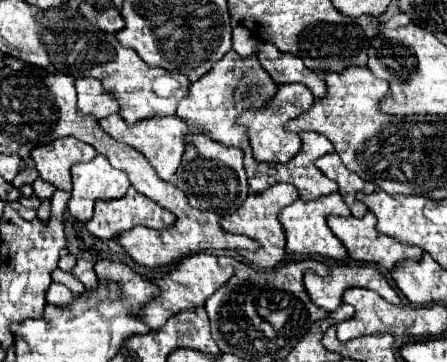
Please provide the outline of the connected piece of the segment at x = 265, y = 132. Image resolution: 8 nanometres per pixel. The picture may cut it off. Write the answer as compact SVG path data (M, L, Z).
M290 83L290 85L278 85L278 93L276 97L268 103L266 109L262 111L246 111L238 117L238 123L248 127L248 135L250 135L250 145L254 149L254 159L256 161L274 161L274 163L288 163L302 147L302 141L298 137L298 133L290 133L286 131L286 123L306 111L310 111L310 107L314 105L314 95L308 87L300 85L300 83Z

